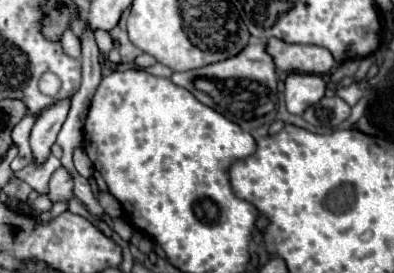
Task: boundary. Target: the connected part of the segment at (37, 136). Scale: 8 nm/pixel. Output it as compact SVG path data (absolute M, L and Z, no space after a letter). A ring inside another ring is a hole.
M63 98L47 106L37 118L29 138L35 164L45 164L45 160L51 156L51 146L57 140L57 134L69 114L69 108L71 108L71 98Z

